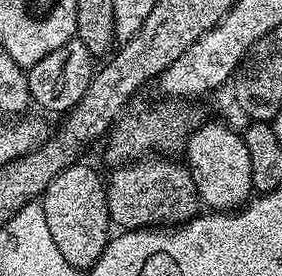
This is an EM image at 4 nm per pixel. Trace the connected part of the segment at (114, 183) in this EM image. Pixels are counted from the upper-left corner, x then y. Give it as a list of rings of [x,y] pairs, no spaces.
[[[143,156],[115,165],[105,179],[106,199],[111,223],[122,230],[178,226],[200,213],[196,184],[192,184],[189,166],[173,162],[170,156]]]

